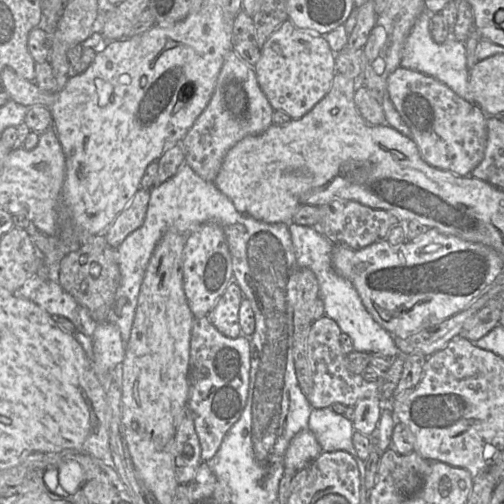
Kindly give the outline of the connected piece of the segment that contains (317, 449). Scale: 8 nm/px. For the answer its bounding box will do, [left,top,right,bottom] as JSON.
[284,429,322,474]

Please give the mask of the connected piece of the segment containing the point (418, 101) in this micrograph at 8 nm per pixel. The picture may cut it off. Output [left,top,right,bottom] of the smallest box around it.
[386,67,487,176]

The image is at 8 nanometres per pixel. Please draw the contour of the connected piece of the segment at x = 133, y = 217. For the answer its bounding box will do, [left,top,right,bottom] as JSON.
[104,188,149,248]

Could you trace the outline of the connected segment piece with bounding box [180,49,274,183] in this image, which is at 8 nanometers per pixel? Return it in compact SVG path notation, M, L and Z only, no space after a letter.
M230 49L224 58L208 105L180 142L185 162L199 177L213 183L227 152L244 137L267 130L272 125L273 112L274 109L258 84L254 68Z

